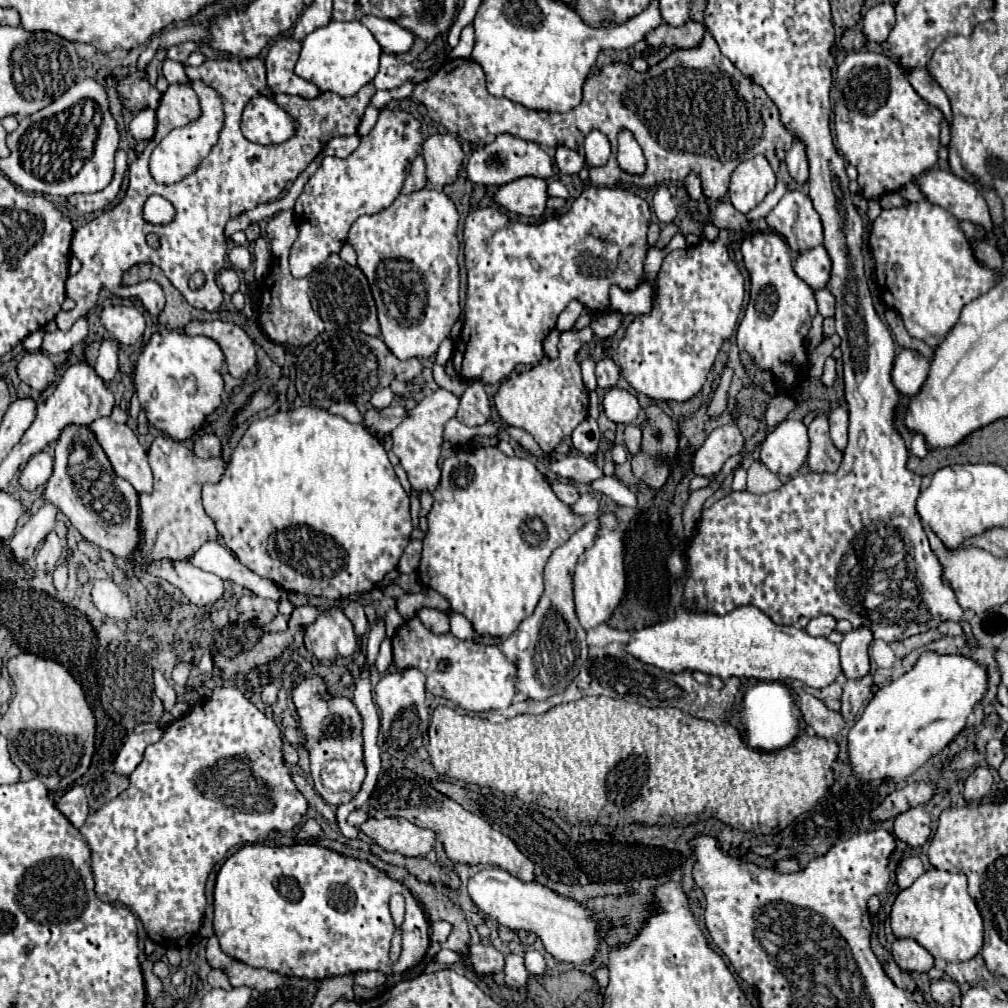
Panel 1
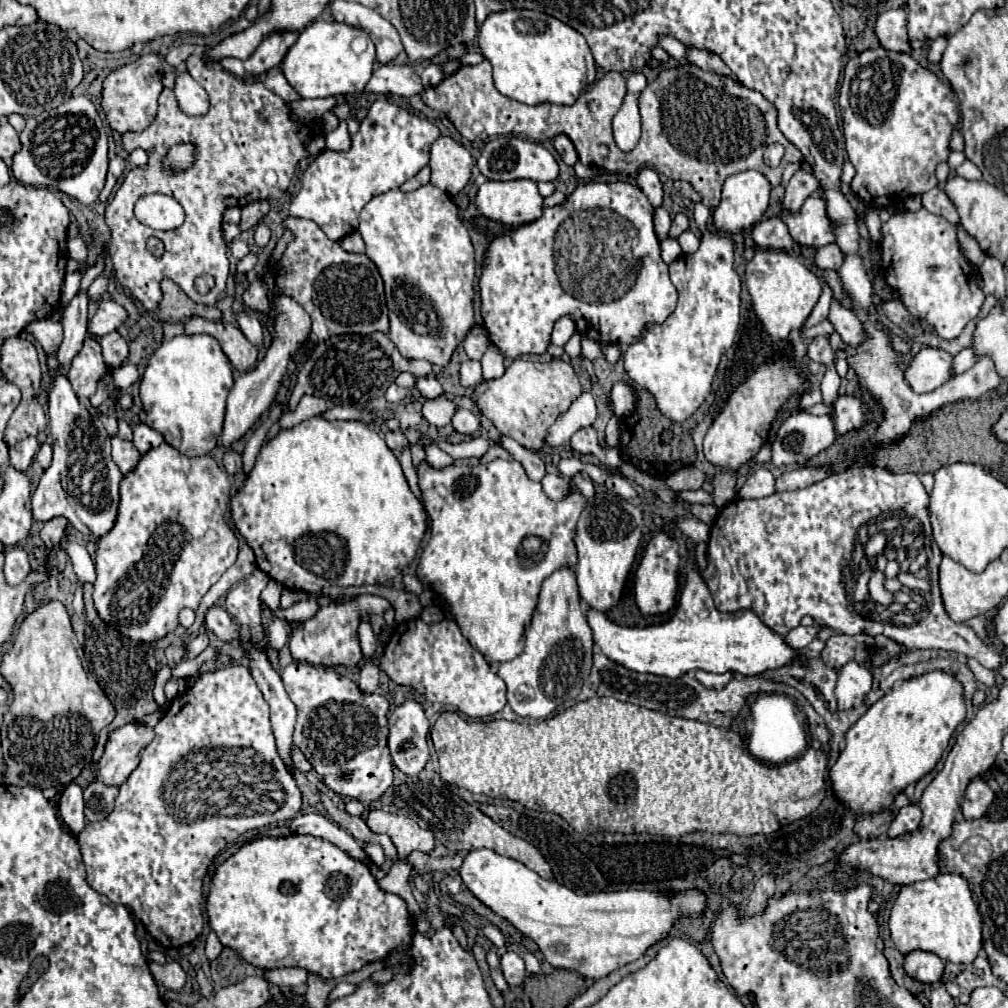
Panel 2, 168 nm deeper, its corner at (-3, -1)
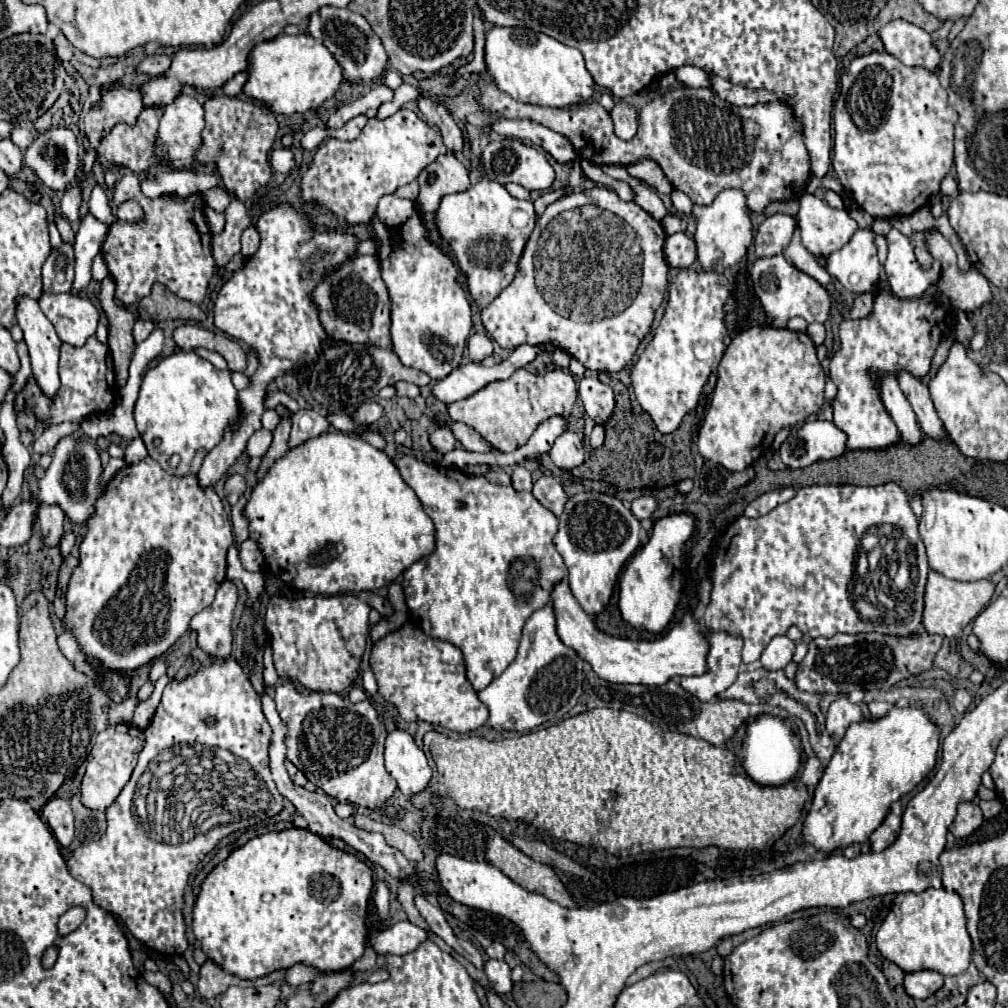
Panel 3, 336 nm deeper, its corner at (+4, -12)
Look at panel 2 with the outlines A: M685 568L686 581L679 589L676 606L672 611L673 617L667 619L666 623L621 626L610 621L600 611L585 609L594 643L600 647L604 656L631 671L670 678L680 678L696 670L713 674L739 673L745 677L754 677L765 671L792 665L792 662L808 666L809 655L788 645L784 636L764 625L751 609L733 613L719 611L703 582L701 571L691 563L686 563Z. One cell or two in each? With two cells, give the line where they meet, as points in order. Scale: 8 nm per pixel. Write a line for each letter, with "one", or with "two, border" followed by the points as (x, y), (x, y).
A: one

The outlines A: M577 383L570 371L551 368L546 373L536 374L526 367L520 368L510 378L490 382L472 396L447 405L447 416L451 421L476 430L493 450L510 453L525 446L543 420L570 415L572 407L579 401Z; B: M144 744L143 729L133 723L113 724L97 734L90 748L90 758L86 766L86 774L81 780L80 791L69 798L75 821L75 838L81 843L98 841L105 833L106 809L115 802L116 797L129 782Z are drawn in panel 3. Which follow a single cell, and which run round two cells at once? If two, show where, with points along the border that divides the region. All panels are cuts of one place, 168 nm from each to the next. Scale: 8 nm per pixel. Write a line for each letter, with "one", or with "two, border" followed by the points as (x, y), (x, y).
A: one
B: two, border (79, 793), (79, 799), (87, 807), (105, 812)

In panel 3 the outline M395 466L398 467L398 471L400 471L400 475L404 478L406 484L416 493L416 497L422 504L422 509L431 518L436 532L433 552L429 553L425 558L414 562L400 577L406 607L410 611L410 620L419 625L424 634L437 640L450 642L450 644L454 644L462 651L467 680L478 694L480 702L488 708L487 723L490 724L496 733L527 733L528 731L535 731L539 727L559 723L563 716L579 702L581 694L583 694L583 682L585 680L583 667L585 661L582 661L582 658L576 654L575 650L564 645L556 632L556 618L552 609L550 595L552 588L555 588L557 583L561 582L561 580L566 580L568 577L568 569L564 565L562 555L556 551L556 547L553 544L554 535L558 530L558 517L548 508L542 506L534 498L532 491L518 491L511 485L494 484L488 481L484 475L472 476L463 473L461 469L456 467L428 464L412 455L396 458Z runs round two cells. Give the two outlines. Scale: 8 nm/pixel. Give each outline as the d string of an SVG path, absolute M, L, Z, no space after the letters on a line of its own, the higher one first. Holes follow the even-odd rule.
M412 455L396 458L395 466L416 493L436 532L433 552L414 562L400 577L409 618L424 634L450 642L462 651L467 680L476 693L480 692L512 664L524 623L536 610L551 603L552 588L568 577L562 555L553 544L558 517L542 506L532 491L494 484L484 475L472 476L456 467L428 464Z
M551 603L536 610L524 623L515 660L484 690L477 692L480 702L488 708L487 723L498 734L527 733L559 723L583 694L584 665L576 651L560 641Z

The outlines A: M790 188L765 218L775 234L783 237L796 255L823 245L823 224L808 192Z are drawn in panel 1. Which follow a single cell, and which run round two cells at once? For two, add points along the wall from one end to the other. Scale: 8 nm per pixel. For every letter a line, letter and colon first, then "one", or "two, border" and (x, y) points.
A: one

